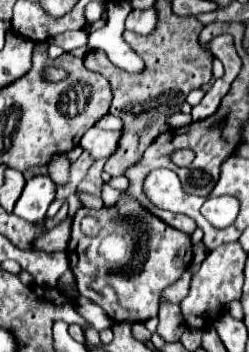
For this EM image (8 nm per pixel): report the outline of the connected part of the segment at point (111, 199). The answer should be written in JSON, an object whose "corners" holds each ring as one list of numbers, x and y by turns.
{"corners":[[103,185,103,203,105,203,107,207,117,207,119,199,121,199,121,191,111,189,109,185]]}

